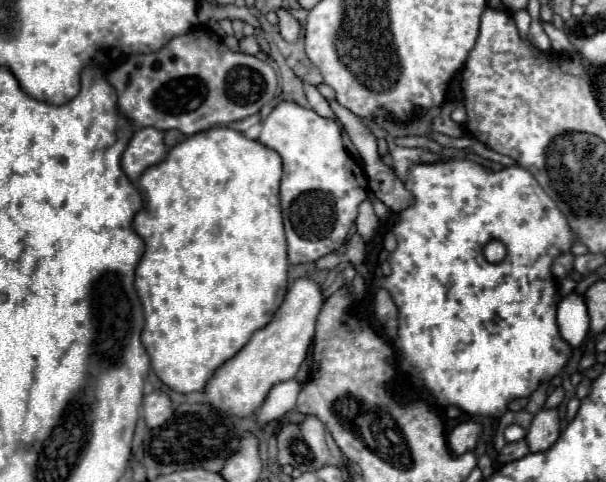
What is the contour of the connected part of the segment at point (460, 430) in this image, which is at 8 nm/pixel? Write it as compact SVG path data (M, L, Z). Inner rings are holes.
M467 420L467 422L457 424L457 426L449 432L449 436L447 436L449 448L451 448L455 454L473 452L475 446L477 446L479 432L481 432L481 424L473 422L473 420Z

